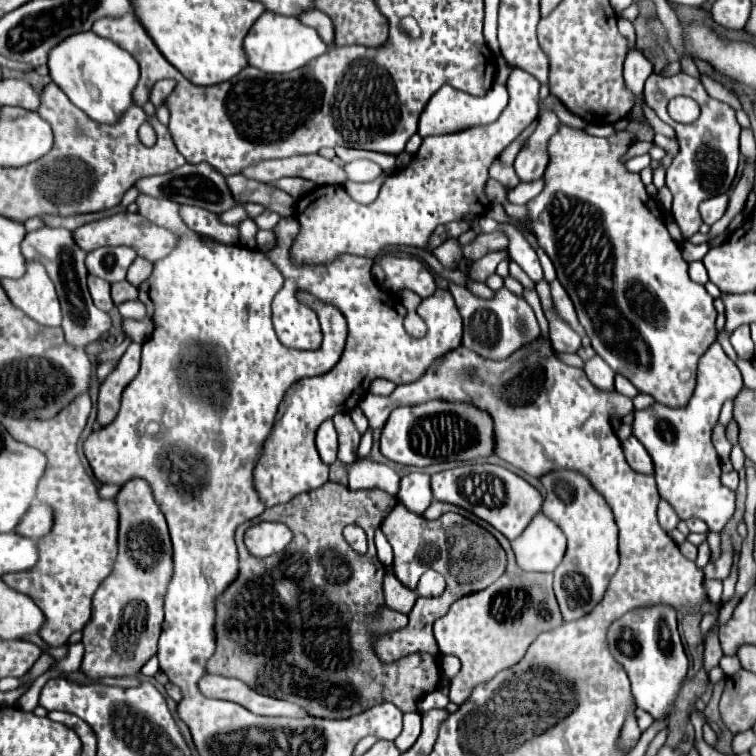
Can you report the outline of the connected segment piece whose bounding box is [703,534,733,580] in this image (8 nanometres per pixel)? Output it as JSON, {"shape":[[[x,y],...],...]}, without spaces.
{"shape":[[[723,534],[723,540],[721,540],[721,558],[717,558],[715,562],[709,562],[703,568],[703,574],[705,574],[707,580],[725,580],[729,576],[731,566],[733,566],[731,542],[729,542],[727,534]]]}

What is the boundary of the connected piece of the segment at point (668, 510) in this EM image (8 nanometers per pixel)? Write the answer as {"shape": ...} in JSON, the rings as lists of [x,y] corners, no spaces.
{"shape":[[[663,499],[660,500],[658,505],[657,518],[659,524],[661,524],[661,528],[665,532],[671,532],[677,526],[677,522],[679,522],[679,518],[677,518],[673,507]]]}

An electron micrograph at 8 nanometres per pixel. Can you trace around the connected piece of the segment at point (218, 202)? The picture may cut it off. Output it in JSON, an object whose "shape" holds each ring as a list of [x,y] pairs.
{"shape":[[[201,162],[201,164],[185,164],[185,166],[173,170],[173,172],[165,174],[165,176],[147,176],[147,178],[141,178],[135,186],[139,188],[139,192],[143,192],[147,196],[153,196],[153,198],[169,198],[169,200],[173,200],[177,204],[199,206],[199,208],[205,208],[205,210],[215,212],[215,214],[221,214],[221,212],[225,212],[225,210],[229,210],[233,206],[243,206],[245,212],[249,214],[249,218],[255,218],[255,216],[259,216],[265,210],[263,206],[253,204],[253,202],[239,204],[233,198],[229,186],[225,182],[225,176],[219,174],[213,166],[207,166],[205,162]]]}

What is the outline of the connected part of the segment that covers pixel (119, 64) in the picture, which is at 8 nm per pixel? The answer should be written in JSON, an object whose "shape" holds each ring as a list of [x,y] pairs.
{"shape":[[[95,32],[67,36],[63,44],[51,48],[47,56],[51,80],[69,96],[69,100],[101,124],[115,124],[133,104],[131,92],[139,80],[139,66],[123,48]]]}

